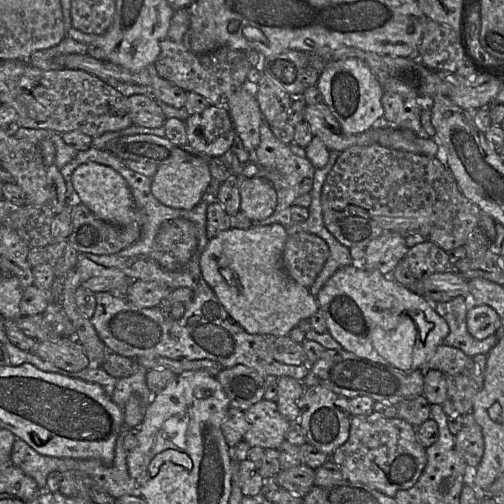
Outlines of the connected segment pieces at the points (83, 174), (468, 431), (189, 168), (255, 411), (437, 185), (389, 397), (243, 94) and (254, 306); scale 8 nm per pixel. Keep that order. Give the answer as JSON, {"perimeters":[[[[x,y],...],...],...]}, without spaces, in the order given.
{"perimeters":[[[[96,162],[78,166],[72,174],[76,196],[99,219],[116,226],[126,226],[136,220],[136,208],[132,192],[126,180],[113,168]]],[[[471,412],[463,415],[461,428],[454,436],[457,451],[466,464],[476,468],[484,453],[484,439],[481,427]]],[[[191,158],[181,163],[159,165],[151,180],[151,192],[159,202],[171,208],[191,209],[203,200],[212,175],[208,161],[204,158]]],[[[262,399],[245,411],[248,429],[243,440],[250,447],[278,449],[286,440],[286,433],[290,426],[273,401]]],[[[379,144],[352,146],[341,152],[323,184],[323,221],[330,233],[347,248],[365,249],[371,240],[385,232],[396,232],[404,238],[414,234],[427,238],[448,201],[451,181],[445,161],[437,157],[395,150]]],[[[326,349],[321,357],[310,366],[309,373],[301,382],[305,387],[324,386],[347,399],[367,396],[374,401],[397,404],[403,400],[410,400],[423,395],[423,375],[423,370],[403,372],[391,365],[383,365],[358,357],[344,349]]],[[[247,81],[228,101],[228,111],[235,130],[244,148],[251,153],[251,161],[254,160],[254,152],[260,144],[260,126],[264,121],[255,95],[256,90],[257,84]]],[[[279,223],[252,225],[247,229],[229,228],[210,238],[201,253],[199,265],[205,281],[231,318],[249,333],[288,336],[300,321],[309,320],[319,310],[317,300],[310,290],[292,280],[283,267],[287,237],[286,229]]]]}

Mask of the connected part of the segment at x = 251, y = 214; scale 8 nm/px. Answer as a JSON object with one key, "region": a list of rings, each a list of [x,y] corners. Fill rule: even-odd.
{"region":[[[243,178],[240,181],[240,212],[252,221],[269,217],[277,205],[277,192],[264,178]]]}

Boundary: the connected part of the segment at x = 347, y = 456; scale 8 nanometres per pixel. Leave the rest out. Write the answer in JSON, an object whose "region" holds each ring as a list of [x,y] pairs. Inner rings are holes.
{"region":[[[373,411],[368,416],[352,416],[349,437],[333,452],[331,459],[339,466],[345,480],[360,482],[386,496],[394,497],[399,490],[407,490],[418,481],[427,462],[425,449],[418,441],[410,423],[399,417],[387,418]]]}

